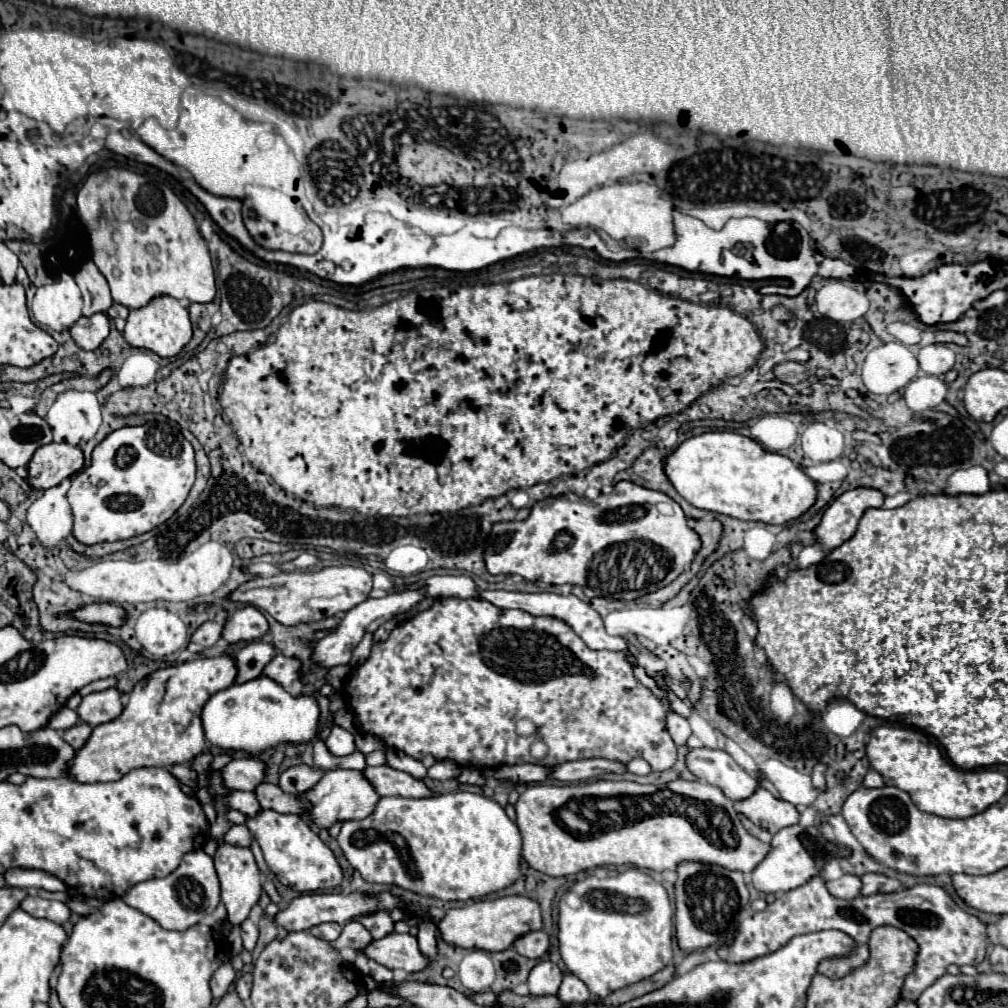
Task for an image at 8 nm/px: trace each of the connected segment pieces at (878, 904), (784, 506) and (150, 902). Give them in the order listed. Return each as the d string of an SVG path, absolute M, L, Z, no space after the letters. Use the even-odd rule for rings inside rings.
M822 873L814 875L808 883L802 887L796 887L792 891L786 891L778 895L774 903L770 903L764 911L754 913L746 921L742 921L732 933L730 945L718 945L718 955L724 961L730 963L744 963L762 955L768 955L782 945L786 945L792 937L802 933L814 933L814 931L826 931L826 929L838 929L846 935L850 935L856 941L856 949L852 955L844 957L830 957L820 963L820 971L826 977L838 979L850 973L852 969L860 967L868 959L868 935L872 929L880 925L894 925L904 929L908 935L912 935L920 951L916 955L916 967L914 973L906 977L906 983L902 987L902 997L916 1001L932 981L940 979L946 973L948 965L978 965L986 957L988 947L988 931L986 923L982 923L976 915L970 915L958 907L958 903L936 885L916 885L904 891L896 891L894 895L876 893L870 897L856 897L856 899L838 899L828 893L826 879ZM900 897L900 899L892 899Z
M730 431L686 439L666 459L666 475L694 507L742 521L788 523L804 515L818 499L816 483L790 457L770 453L758 441Z
M202 849L186 853L180 861L180 867L162 879L150 879L134 885L122 901L144 915L158 921L164 929L184 931L196 923L200 923L206 915L210 915L220 903L220 881L216 877L216 869L212 865L212 857L208 857Z

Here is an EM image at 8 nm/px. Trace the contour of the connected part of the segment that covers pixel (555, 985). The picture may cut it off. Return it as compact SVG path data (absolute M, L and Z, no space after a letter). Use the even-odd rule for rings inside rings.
M540 961L532 971L530 971L530 977L528 977L528 989L530 989L530 995L536 995L536 997L542 997L544 993L558 993L560 989L560 981L562 981L562 971L556 963L552 961Z

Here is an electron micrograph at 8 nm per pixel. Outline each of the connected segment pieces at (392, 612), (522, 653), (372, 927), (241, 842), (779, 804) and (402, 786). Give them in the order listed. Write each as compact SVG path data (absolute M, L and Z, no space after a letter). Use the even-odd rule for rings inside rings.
M402 591L402 593L390 593L390 595L382 597L382 599L366 599L366 601L362 601L360 605L352 607L352 609L344 615L342 623L338 625L338 629L336 629L334 633L326 635L324 639L320 639L320 641L314 645L314 651L312 651L314 663L318 663L320 667L326 667L326 669L336 667L336 665L348 665L354 647L362 641L362 637L364 637L366 631L372 631L372 633L374 633L382 623L386 623L386 621L390 621L392 617L408 611L410 607L414 607L416 603L420 603L422 599L424 599L424 593L422 593L422 591Z
M448 597L448 599L436 599L430 609L412 615L408 621L400 621L396 629L390 633L390 637L382 643L372 645L370 657L352 671L346 687L344 687L344 699L348 709L354 713L360 729L364 733L372 733L380 737L388 747L404 751L406 755L414 759L422 759L424 755L434 755L438 761L448 759L454 761L462 767L468 769L494 769L500 765L514 765L514 763L536 763L544 767L560 765L566 761L576 761L576 759L590 759L590 757L600 757L608 761L620 761L628 763L636 757L642 757L650 763L652 771L668 771L674 767L678 759L678 747L674 745L672 737L668 737L668 729L664 725L664 705L660 703L654 693L640 685L632 673L632 665L626 661L624 653L614 653L614 651L592 651L564 621L554 619L554 617L532 617L530 613L510 609L502 611L494 607L488 601L482 599L458 599L458 597ZM520 719L530 719L536 725L536 733L528 737L520 737L516 733L516 721ZM540 739L548 745L548 755L542 761L536 761L530 755L530 745Z
M380 911L376 915L366 915L366 917L360 917L360 923L370 931L370 935L374 939L382 939L386 937L388 933L394 933L394 921L390 919L388 913Z
M232 825L232 829L222 837L222 841L238 847L250 847L250 831L246 825Z
M762 787L752 797L744 801L736 801L734 807L738 813L748 817L758 827L770 831L772 835L778 833L782 827L798 823L798 817L800 817L794 805L782 799L776 799L770 791Z
M388 765L382 767L366 767L364 777L376 787L382 797L432 797L436 795L424 779L416 779L404 771L396 771Z

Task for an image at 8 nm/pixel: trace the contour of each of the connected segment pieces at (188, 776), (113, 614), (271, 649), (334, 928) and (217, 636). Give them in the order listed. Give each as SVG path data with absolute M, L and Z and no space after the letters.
M176 765L176 767L172 769L172 773L174 773L174 777L176 777L178 781L190 785L190 787L196 791L196 785L194 785L194 781L196 781L196 773L194 773L188 765Z
M90 603L90 605L84 605L80 609L72 609L72 613L68 613L68 617L84 621L84 623L92 623L92 625L122 627L126 623L126 619L128 619L128 613L120 605Z
M254 641L246 647L242 647L236 655L236 667L238 667L238 675L236 675L236 683L246 683L256 679L262 669L276 657L276 647L262 643L262 641Z
M322 923L322 925L316 925L314 929L310 929L312 935L316 937L324 937L328 941L336 941L336 937L340 937L340 925L338 923Z
M208 621L208 623L200 625L190 639L188 651L190 653L200 653L208 647L214 647L222 639L222 633L224 633L224 625L220 625L216 621Z

